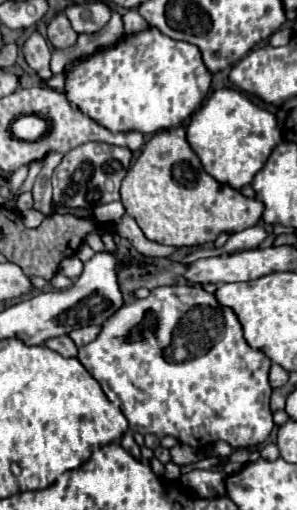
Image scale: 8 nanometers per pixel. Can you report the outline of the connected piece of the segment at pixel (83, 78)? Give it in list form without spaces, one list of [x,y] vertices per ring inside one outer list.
[[[158,28],[124,36],[118,44],[114,44],[114,48],[108,48],[106,52],[96,52],[86,60],[76,60],[68,64],[66,70],[70,70],[64,86],[66,98],[74,106],[78,106],[80,112],[88,114],[92,120],[100,122],[112,132],[138,130],[142,134],[154,134],[158,130],[182,126],[184,120],[200,106],[212,78],[196,46],[172,40],[158,32]]]

